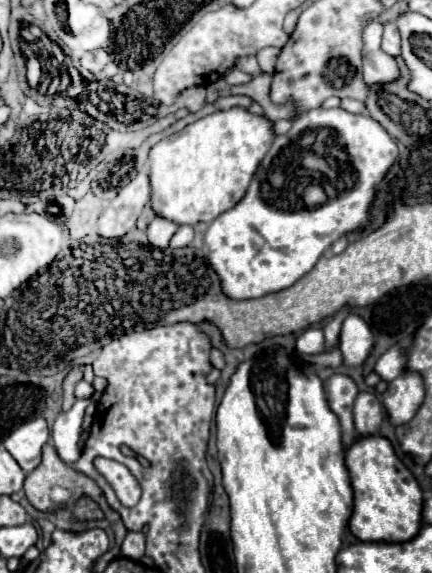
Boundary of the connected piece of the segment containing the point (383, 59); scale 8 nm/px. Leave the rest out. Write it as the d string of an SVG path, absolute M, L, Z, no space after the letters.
M377 20L369 22L363 32L363 80L367 86L393 84L401 76L397 60L381 50L381 36L383 24Z

